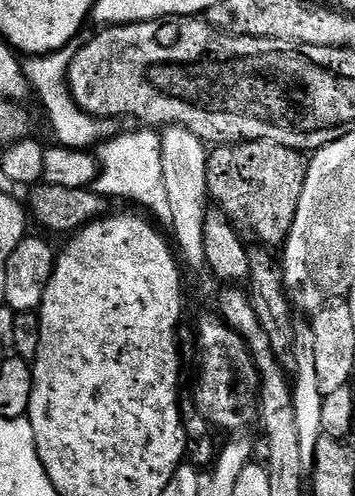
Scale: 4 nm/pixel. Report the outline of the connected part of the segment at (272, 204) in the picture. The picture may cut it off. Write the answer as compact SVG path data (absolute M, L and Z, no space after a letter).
M232 142L229 144L218 144L209 151L206 160L206 193L209 201L213 203L217 209L221 210L239 231L244 232L244 230L247 230L247 232L254 237L254 240L257 240L261 245L267 248L275 248L274 246L281 247L283 243L285 243L286 237L290 235L290 229L294 223L294 217L296 216L296 208L300 204L300 192L304 192L307 165L308 158L303 151L293 150L292 148L281 146L275 142Z

